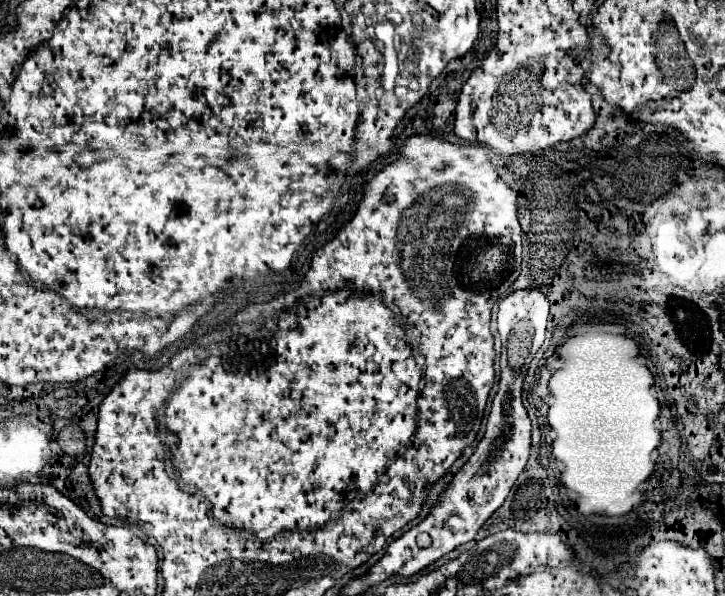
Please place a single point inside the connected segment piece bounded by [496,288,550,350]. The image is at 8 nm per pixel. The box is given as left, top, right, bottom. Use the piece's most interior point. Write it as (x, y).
(521, 303)

